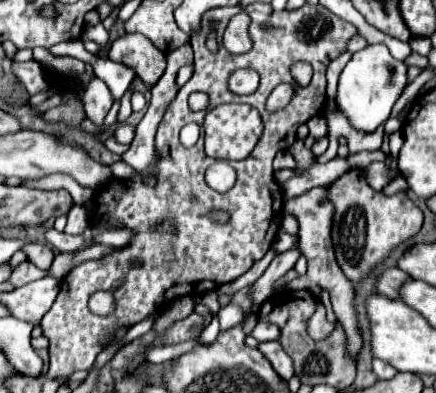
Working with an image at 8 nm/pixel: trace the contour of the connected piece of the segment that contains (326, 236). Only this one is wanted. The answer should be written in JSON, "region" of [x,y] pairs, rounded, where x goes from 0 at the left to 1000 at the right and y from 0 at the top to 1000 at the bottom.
{"region":[[[720,476],[683,501],[656,506],[651,517],[651,542],[670,547],[683,557],[688,588],[683,588],[683,613],[688,613],[688,639],[697,644],[697,654],[706,659],[706,690],[693,710],[677,710],[672,720],[663,720],[663,735],[683,740],[693,735],[716,735],[716,730],[734,730],[748,735],[757,746],[757,766],[761,766],[761,786],[771,796],[771,812],[784,822],[794,852],[798,852],[798,893],[803,903],[817,913],[821,908],[821,888],[830,878],[826,863],[826,842],[821,842],[821,822],[817,822],[817,791],[812,791],[812,740],[807,740],[807,720],[789,705],[784,684],[771,669],[766,654],[766,628],[761,628],[761,608],[757,608],[757,578],[761,578],[761,542],[766,527],[761,517],[748,506],[748,481],[743,476]]]}

